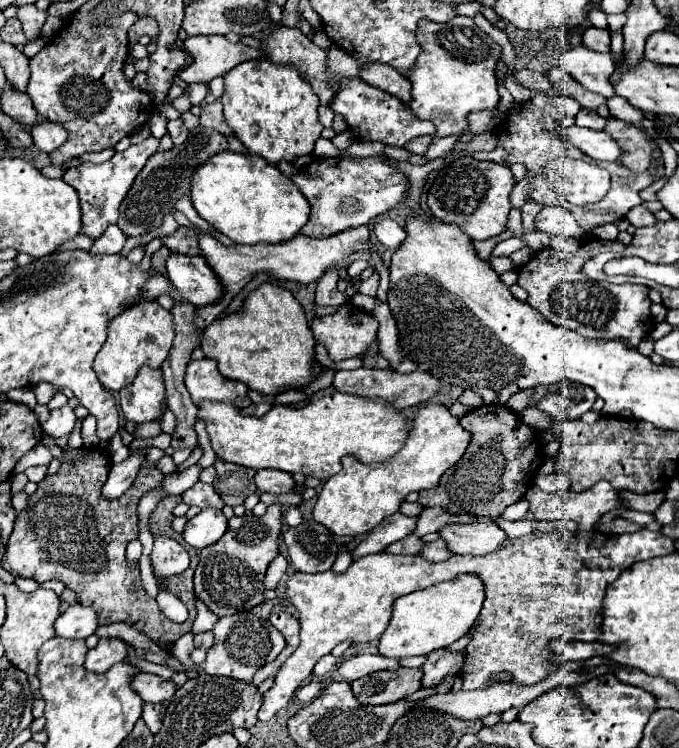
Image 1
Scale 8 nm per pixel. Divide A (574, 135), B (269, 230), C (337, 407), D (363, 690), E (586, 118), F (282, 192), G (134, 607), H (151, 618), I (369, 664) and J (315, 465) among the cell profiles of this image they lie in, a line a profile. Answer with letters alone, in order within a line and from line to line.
A
B F
C J
D
E
G H
I

